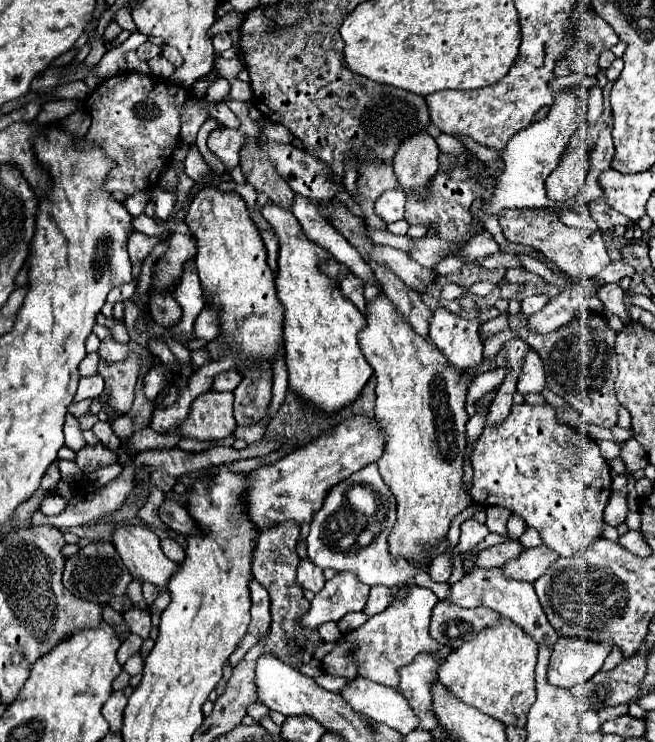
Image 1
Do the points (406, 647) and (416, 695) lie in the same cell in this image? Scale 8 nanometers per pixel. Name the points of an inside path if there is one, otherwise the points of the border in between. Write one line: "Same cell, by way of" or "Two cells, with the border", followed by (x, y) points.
Two cells, with the border (401, 693), (399, 675), (400, 668), (403, 668), (404, 666), (411, 664), (419, 655), (421, 655), (421, 653), (433, 654), (439, 661), (443, 661)

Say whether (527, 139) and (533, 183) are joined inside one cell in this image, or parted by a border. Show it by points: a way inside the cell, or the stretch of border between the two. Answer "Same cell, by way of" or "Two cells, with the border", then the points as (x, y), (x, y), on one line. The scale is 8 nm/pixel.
Same cell, by way of (529, 181)

